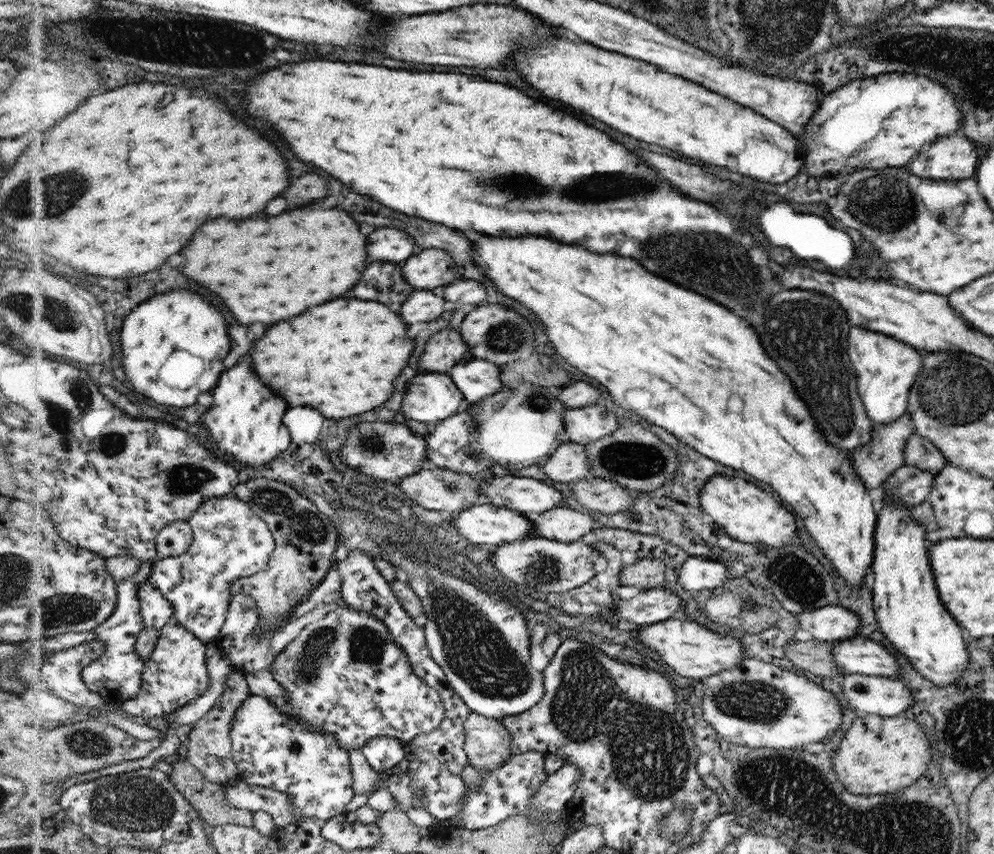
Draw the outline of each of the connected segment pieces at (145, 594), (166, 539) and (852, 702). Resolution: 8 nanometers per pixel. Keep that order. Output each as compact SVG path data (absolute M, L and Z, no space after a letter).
M151 578L143 582L142 588L139 589L139 597L146 627L163 629L168 625L176 609Z
M176 521L166 526L158 538L160 558L186 554L195 541L195 531L188 521Z
M846 674L840 682L848 708L856 709L861 715L902 716L914 704L912 692L904 680Z

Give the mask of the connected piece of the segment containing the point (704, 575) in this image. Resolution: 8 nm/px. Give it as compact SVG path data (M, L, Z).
M688 558L678 574L679 583L686 590L710 590L724 584L728 566L704 558Z

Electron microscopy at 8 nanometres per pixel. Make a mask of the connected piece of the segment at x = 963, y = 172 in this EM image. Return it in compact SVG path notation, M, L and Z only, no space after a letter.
M963 133L940 138L912 162L910 172L927 180L962 180L974 176L978 152Z

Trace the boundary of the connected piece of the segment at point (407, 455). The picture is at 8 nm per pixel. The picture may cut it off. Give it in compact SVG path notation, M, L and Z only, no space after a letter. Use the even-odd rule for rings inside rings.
M378 421L358 422L352 425L350 436L340 450L340 458L349 471L363 473L378 480L402 480L427 468L427 442L402 423ZM358 426L358 430L354 430Z

